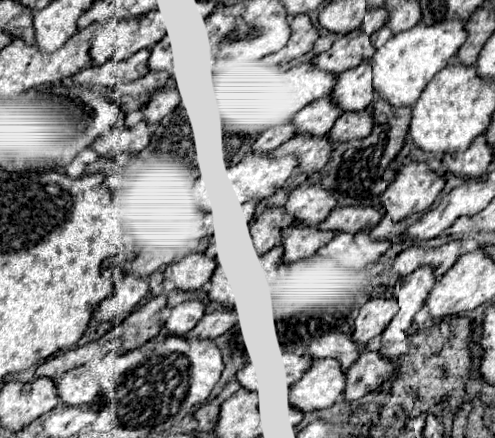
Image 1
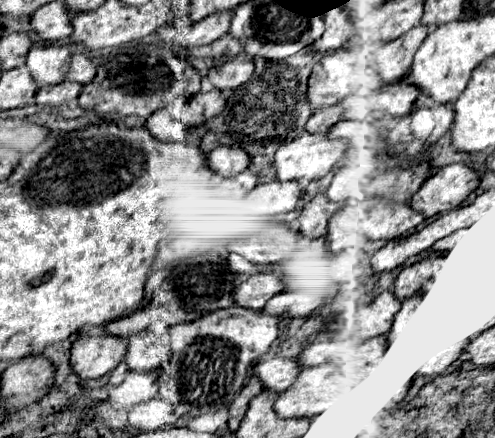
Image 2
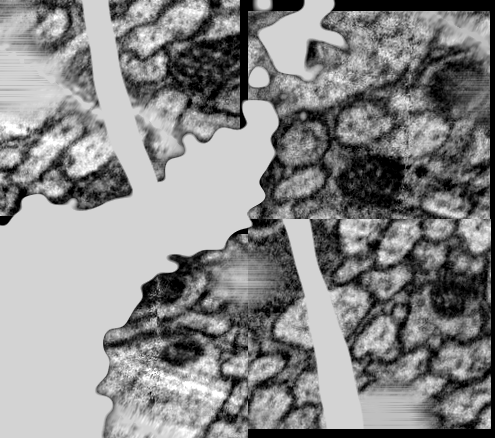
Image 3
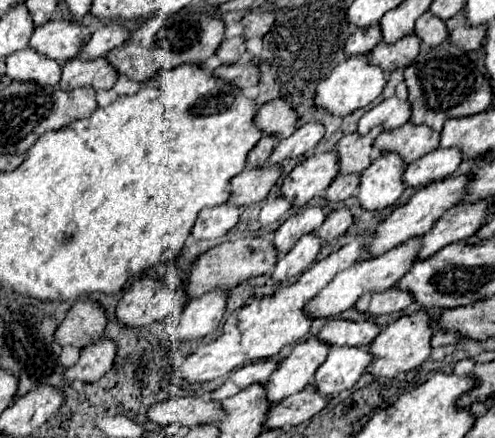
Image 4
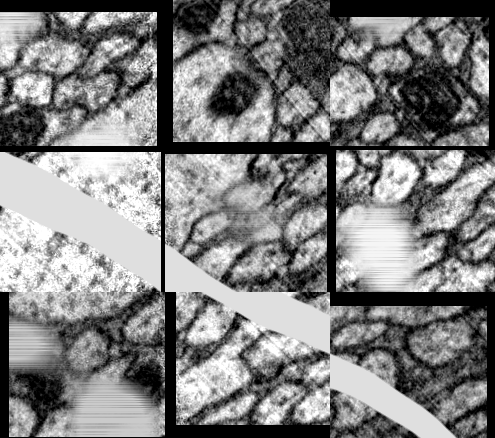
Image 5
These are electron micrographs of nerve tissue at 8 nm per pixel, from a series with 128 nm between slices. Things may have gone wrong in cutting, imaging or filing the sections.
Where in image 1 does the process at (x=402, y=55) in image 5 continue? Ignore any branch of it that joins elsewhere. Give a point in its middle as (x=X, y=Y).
(x=315, y=152)

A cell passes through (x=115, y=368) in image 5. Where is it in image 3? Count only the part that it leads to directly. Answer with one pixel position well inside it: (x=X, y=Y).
(x=310, y=179)

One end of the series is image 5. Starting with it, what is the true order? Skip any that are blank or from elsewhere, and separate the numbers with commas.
5, 4, 3, 2, 1

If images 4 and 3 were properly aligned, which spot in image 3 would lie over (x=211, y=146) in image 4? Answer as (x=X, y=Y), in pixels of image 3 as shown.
(x=200, y=384)

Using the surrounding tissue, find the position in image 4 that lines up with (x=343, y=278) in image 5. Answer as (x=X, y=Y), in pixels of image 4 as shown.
(x=335, y=269)

